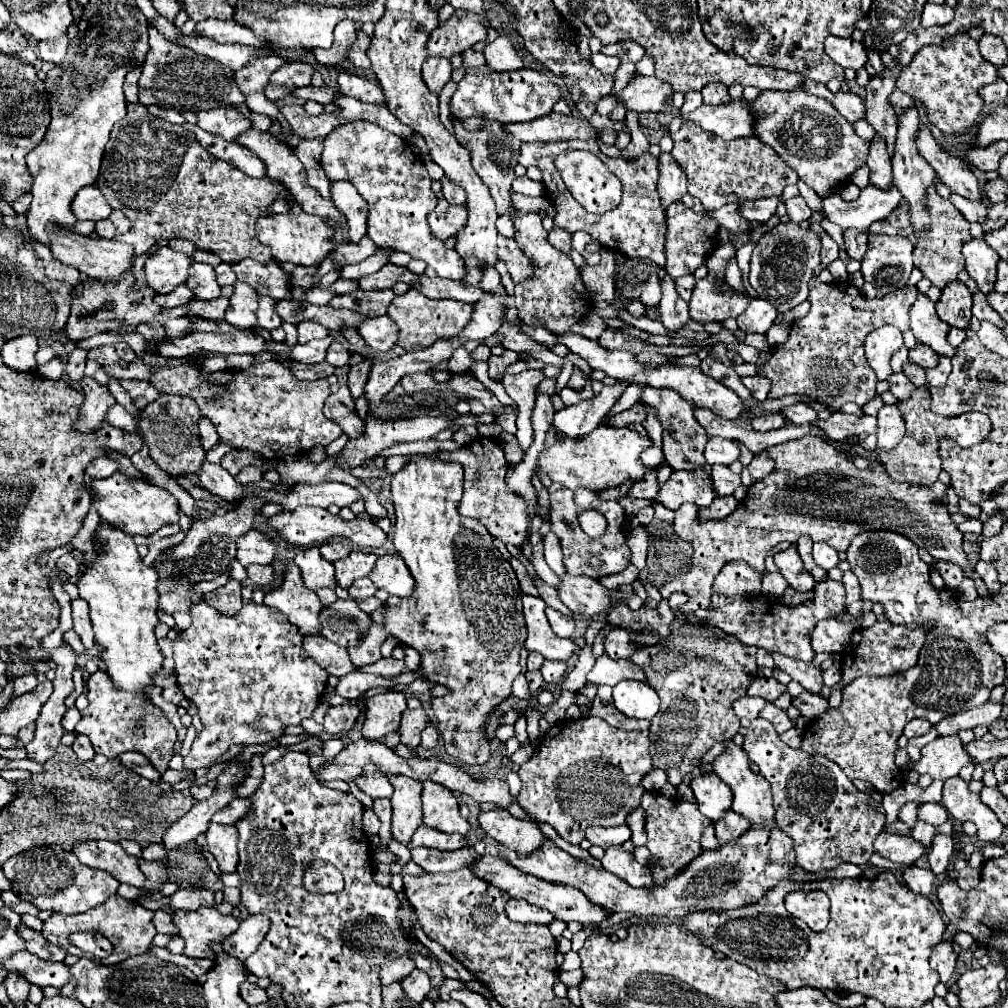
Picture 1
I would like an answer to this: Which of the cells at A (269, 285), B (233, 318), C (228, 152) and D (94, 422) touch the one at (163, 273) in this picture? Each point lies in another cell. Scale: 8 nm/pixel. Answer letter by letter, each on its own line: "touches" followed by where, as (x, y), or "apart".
A: apart
B: apart
C: apart
D: apart

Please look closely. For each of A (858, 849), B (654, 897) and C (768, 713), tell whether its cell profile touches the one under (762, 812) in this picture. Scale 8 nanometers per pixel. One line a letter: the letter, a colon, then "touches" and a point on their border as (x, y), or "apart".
A: touches (771, 796)
B: touches (764, 827)
C: apart

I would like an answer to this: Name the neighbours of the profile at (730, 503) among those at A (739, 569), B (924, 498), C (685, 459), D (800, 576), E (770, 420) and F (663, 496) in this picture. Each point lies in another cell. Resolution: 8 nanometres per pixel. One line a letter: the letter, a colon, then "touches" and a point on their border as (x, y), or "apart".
A: apart
B: touches (716, 519)
C: apart
D: apart
E: apart
F: touches (708, 504)

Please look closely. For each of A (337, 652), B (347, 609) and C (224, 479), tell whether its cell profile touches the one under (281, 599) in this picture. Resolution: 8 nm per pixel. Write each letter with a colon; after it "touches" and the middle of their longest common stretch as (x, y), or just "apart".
A: touches (310, 634)
B: touches (319, 620)
C: apart

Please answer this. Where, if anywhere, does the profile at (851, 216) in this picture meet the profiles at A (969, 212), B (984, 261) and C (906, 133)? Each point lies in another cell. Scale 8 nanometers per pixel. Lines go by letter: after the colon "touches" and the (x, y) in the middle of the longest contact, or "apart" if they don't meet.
A: apart
B: apart
C: touches (898, 189)

